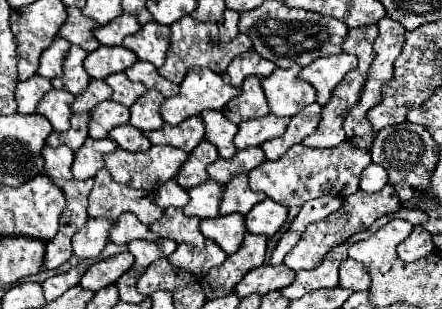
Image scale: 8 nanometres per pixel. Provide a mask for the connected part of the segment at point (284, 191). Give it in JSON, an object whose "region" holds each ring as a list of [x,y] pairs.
{"region":[[[349,141],[333,149],[309,149],[305,145],[293,145],[281,159],[265,161],[249,173],[249,185],[253,191],[261,191],[273,201],[285,207],[301,207],[305,201],[321,195],[351,195],[359,189],[359,175],[371,163],[371,153],[359,149]]]}

